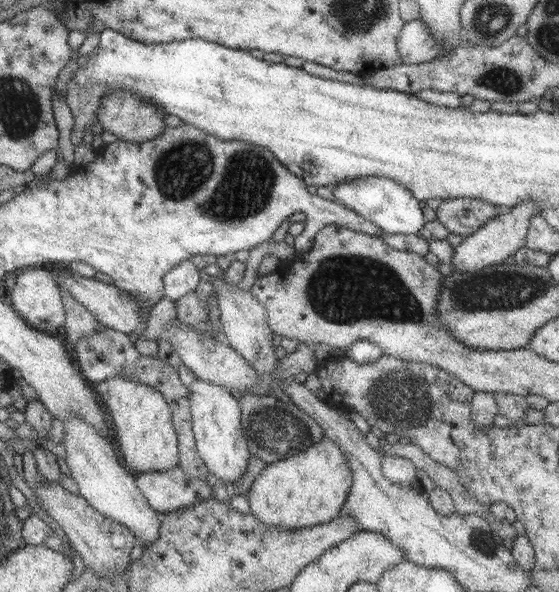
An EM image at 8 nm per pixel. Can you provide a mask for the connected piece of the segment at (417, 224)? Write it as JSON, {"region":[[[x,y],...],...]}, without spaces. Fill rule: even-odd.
{"region":[[[359,177],[349,181],[341,181],[333,188],[335,201],[343,207],[353,210],[367,221],[374,223],[379,229],[387,233],[403,233],[415,235],[424,225],[422,208],[419,200],[405,187],[391,179],[383,177]]]}

